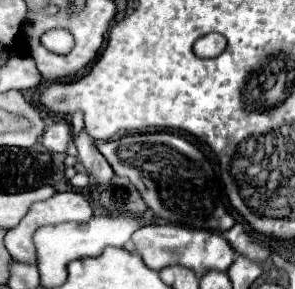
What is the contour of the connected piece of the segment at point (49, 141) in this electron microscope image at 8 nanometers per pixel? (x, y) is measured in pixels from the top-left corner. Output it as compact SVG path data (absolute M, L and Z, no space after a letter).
M63 122L49 126L41 136L41 144L51 152L65 152L69 140L71 140L71 130Z

